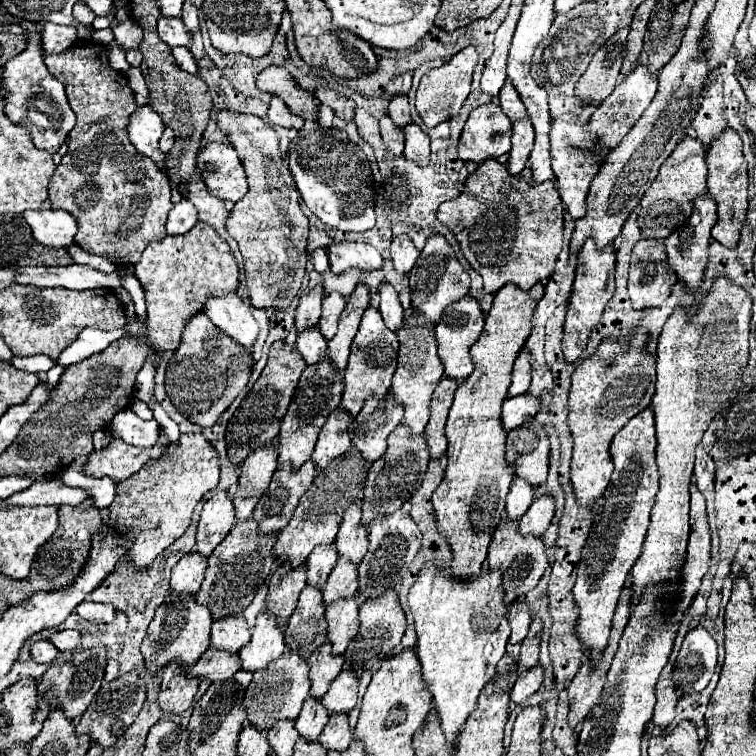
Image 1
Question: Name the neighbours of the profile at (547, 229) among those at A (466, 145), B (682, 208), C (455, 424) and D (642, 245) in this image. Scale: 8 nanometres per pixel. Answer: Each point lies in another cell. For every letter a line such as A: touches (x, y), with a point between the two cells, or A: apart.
A: touches (485, 160)
B: apart
C: touches (517, 285)
D: apart

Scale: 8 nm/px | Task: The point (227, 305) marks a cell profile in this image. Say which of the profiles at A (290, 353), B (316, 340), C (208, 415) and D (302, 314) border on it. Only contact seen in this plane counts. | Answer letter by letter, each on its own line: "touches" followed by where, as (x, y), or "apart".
A: apart
B: apart
C: touches (224, 331)
D: apart

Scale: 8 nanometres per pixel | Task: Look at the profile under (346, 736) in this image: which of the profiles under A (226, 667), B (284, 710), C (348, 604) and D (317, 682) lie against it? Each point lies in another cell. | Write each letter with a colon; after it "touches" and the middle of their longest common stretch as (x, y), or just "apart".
A: apart
B: apart
C: apart
D: apart

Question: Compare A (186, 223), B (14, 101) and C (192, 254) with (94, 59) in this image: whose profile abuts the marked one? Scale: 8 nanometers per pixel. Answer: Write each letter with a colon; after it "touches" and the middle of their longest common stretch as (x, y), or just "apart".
A: touches (166, 219)
B: touches (65, 95)
C: touches (147, 246)

